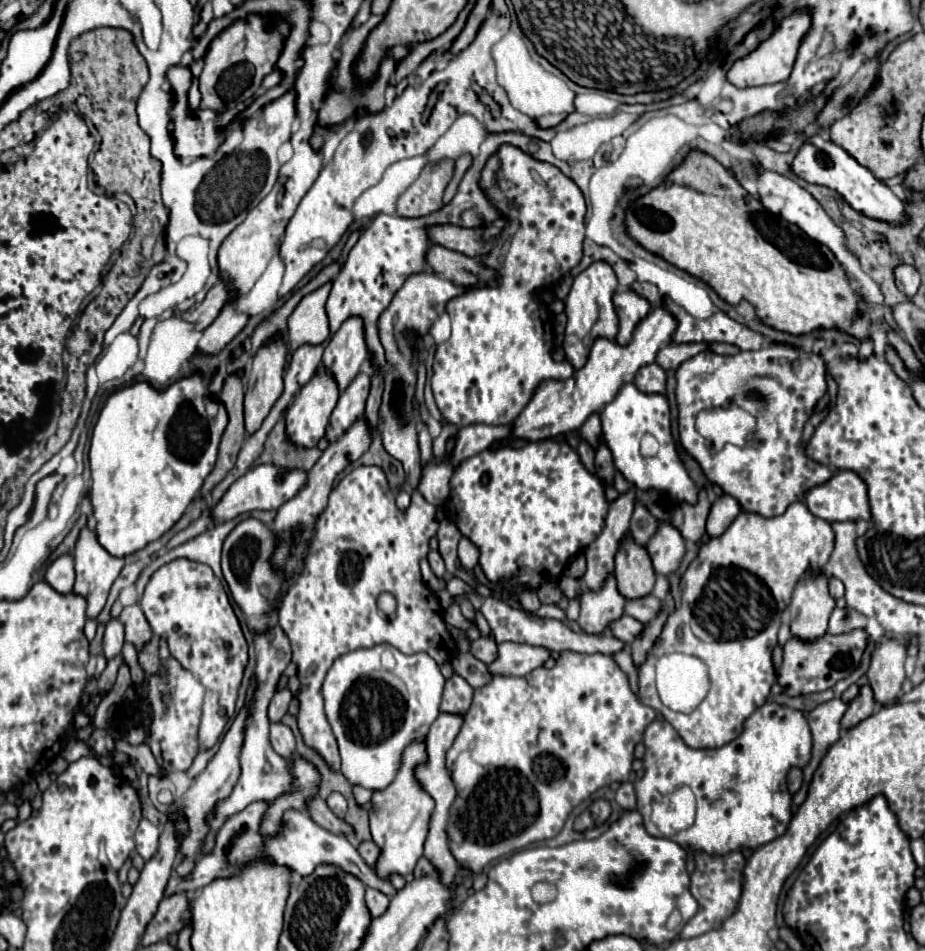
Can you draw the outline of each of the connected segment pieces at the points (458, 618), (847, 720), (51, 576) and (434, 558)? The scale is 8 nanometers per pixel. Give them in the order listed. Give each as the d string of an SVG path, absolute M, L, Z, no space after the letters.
M452 603L446 611L444 611L444 621L452 627L458 627L458 629L470 629L472 627L472 621L468 621L462 613L460 613L460 607L458 603Z
M866 683L860 687L860 693L856 695L856 699L850 701L842 717L842 729L850 729L852 725L858 725L864 717L868 717L868 713L874 713L874 709L876 709L874 693L872 693L872 687Z
M64 553L56 557L48 569L46 569L46 581L58 591L58 593L70 593L74 585L74 561L70 553Z
M430 551L428 553L428 563L430 563L432 571L436 573L436 577L446 577L446 567L444 567L444 561L442 561L438 551Z

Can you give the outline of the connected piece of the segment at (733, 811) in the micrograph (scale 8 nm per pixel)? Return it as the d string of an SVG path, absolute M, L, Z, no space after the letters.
M764 703L746 721L744 731L718 749L684 747L674 727L660 715L644 731L644 777L638 779L638 811L650 833L650 803L660 799L658 789L688 785L698 803L696 823L680 831L674 841L706 855L726 855L742 849L756 849L784 833L792 819L792 795L786 785L790 767L804 767L810 761L812 735L806 717L778 703Z

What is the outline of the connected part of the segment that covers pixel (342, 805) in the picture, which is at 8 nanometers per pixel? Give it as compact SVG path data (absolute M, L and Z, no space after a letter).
M330 793L328 799L326 799L326 803L332 809L332 813L336 813L338 817L346 815L346 799L340 793Z

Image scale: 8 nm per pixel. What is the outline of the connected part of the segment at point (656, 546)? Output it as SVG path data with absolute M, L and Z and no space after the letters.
M662 521L658 523L656 533L650 537L646 549L652 557L656 573L668 577L680 567L684 557L684 537L670 521Z

